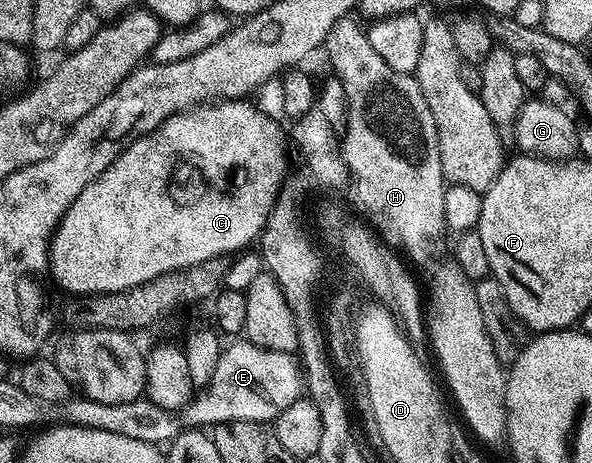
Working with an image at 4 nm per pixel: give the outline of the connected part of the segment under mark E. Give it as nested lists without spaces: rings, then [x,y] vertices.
[[[246,338],[236,339],[219,353],[217,370],[199,395],[183,410],[181,419],[191,430],[203,430],[208,426],[248,420],[249,422],[274,422],[281,410],[293,406],[304,395],[305,381],[301,364],[290,352],[265,350]]]

